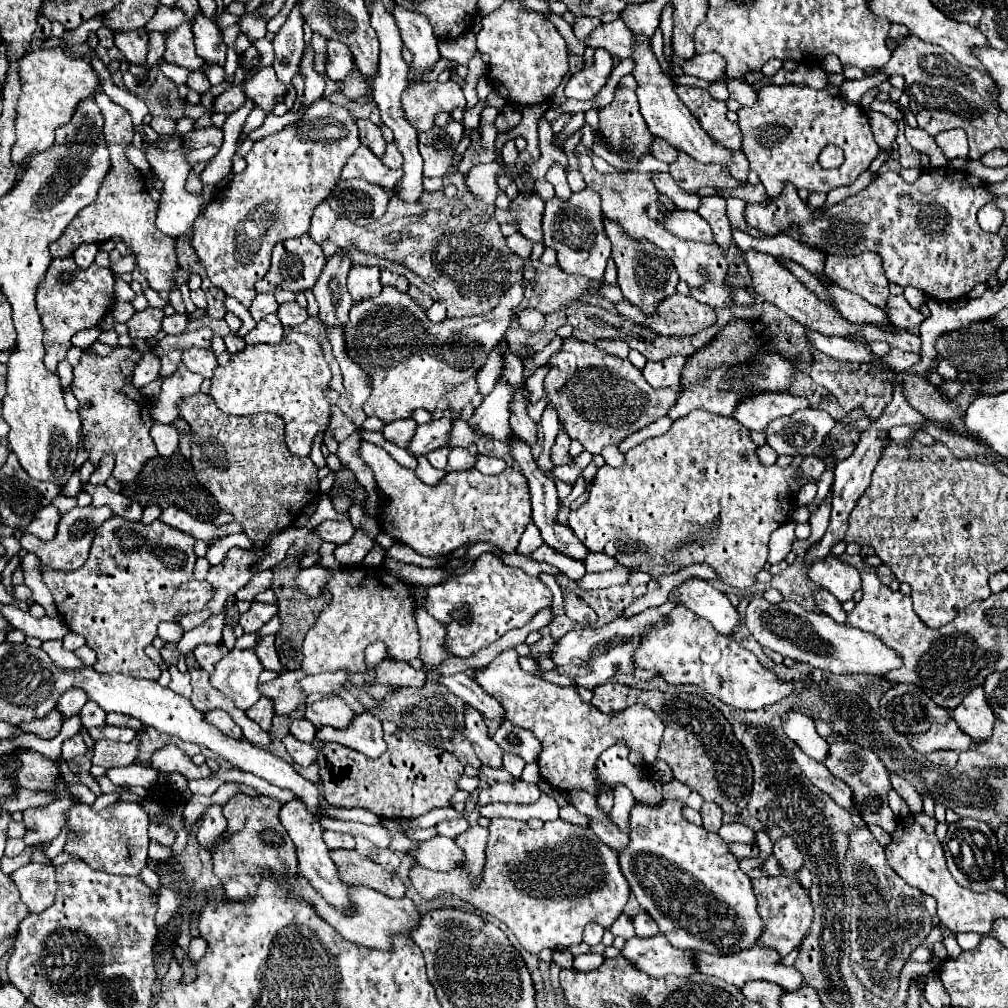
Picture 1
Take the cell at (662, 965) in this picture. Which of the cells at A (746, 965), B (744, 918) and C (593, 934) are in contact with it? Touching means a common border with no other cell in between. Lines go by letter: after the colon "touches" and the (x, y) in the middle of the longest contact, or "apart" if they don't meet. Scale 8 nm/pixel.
A: touches (692, 961)
B: touches (674, 945)
C: apart

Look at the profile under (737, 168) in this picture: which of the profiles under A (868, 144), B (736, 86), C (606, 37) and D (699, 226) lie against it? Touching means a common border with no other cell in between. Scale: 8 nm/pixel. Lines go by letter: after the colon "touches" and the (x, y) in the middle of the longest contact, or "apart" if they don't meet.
A: touches (745, 157)
B: apart
C: touches (634, 45)
D: apart

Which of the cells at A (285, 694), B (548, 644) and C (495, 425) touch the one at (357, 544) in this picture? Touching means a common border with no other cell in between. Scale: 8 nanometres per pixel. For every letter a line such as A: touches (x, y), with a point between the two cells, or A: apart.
A: apart
B: apart
C: apart

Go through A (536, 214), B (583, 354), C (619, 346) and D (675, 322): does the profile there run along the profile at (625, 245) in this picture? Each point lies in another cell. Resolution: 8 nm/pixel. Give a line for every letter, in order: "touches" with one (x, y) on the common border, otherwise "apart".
A: apart
B: apart
C: apart
D: touches (656, 307)

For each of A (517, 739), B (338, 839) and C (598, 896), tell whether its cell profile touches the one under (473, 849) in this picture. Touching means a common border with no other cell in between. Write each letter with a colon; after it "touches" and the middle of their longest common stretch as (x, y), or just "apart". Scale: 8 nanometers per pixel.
A: apart
B: apart
C: touches (483, 864)

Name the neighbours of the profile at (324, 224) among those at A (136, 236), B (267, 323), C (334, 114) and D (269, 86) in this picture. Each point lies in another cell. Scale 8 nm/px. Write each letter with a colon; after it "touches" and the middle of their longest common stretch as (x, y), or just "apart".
A: apart
B: apart
C: touches (313, 212)
D: apart

